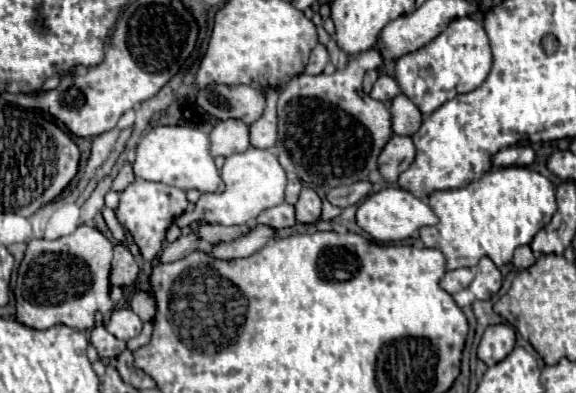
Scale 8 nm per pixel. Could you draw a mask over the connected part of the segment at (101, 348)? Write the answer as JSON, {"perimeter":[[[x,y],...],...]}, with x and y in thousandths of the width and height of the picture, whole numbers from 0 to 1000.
{"perimeter":[[[163,830],[160,835],[156,870],[170,891],[174,911],[201,911],[219,885],[219,870],[205,865],[201,855],[194,855],[181,830]]]}

